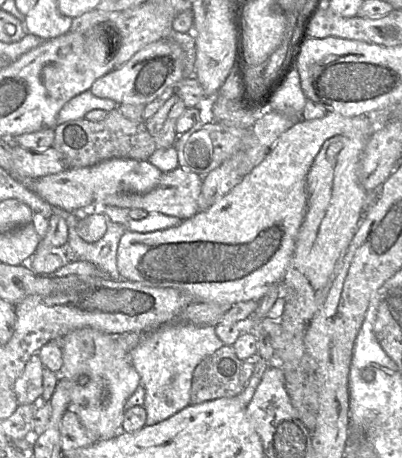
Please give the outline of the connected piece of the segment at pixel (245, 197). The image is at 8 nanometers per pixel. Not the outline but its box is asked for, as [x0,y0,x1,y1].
[117,112,374,302]

